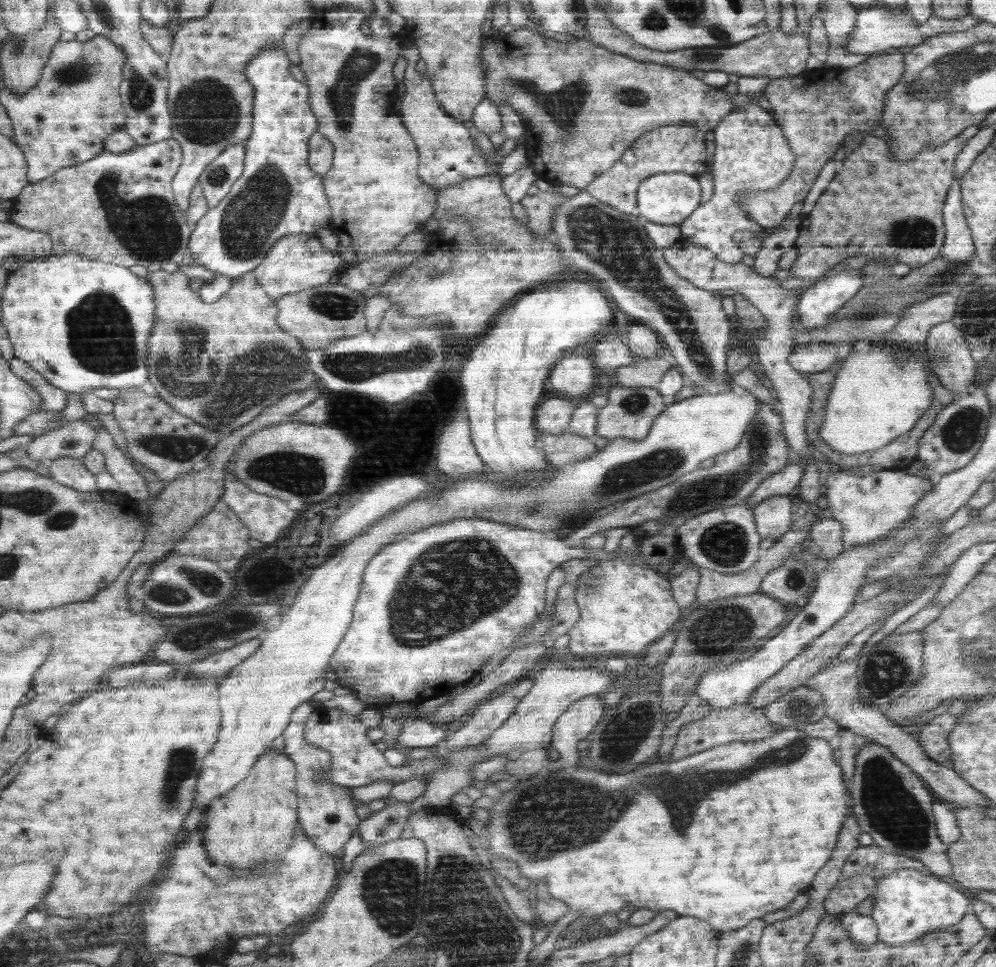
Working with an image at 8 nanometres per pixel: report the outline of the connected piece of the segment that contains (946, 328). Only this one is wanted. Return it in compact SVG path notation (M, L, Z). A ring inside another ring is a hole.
M951 321L942 322L931 330L926 345L930 350L927 356L932 361L932 369L942 384L956 394L967 394L976 384L974 381L976 362L970 356L971 351L962 332Z

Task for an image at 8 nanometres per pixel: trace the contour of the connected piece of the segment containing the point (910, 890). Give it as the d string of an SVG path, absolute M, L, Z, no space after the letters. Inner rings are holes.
M910 869L878 878L871 896L876 898L871 917L878 923L879 940L889 945L903 945L940 929L950 930L968 914L970 906L970 900L946 880L940 882L934 875L922 876L918 870Z

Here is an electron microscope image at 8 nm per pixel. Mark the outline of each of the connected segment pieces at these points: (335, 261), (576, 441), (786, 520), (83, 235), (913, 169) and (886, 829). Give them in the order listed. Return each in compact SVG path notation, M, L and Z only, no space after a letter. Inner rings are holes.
M315 233L288 235L276 241L266 258L251 272L266 288L275 302L293 293L331 283L332 276L342 270L343 260L338 254L324 249Z
M568 430L562 435L540 432L540 442L553 467L574 464L587 456L592 456L597 450L594 436L576 436Z
M787 495L772 496L753 508L757 533L761 537L776 537L780 540L788 531L794 520L792 502Z
M172 137L155 145L150 146L139 146L133 148L128 152L116 153L105 151L100 156L94 158L94 160L85 162L78 166L71 166L62 170L58 173L53 174L51 177L45 178L42 182L30 183L26 188L22 196L14 199L14 205L12 210L12 221L20 226L30 228L32 230L42 230L52 236L54 241L54 255L67 254L67 252L81 252L84 256L97 260L98 262L114 263L118 265L124 265L125 267L132 268L136 264L142 266L149 266L153 272L161 270L160 266L164 266L166 262L174 262L179 266L184 262L185 258L190 254L191 237L194 233L194 228L188 222L185 213L179 207L177 203L177 196L174 189L174 182L177 174L180 172L181 166L183 165L185 154L181 142L176 138Z
M969 126L956 137L940 146L925 146L911 160L895 160L891 156L887 138L868 135L862 144L839 163L839 168L820 194L813 210L799 224L795 242L798 258L789 268L793 276L802 280L816 280L844 258L864 254L867 258L896 258L912 269L934 261L942 242L946 240L946 226L942 224L942 206L953 184L954 159L964 145L979 131L979 126Z
M867 741L865 746L860 747L860 751L856 755L855 774L850 781L850 790L858 824L864 832L872 837L874 845L886 852L920 861L926 872L935 874L935 876L947 879L953 876L953 868L946 854L947 848L938 839L935 827L932 806L938 801L936 796L926 787L920 776L912 772L912 769L906 763L896 758L888 747L872 741Z

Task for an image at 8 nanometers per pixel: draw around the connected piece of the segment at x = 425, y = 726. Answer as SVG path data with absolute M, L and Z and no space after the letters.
M418 720L408 723L397 736L397 746L407 749L431 747L446 739L445 726L434 725L426 720Z

